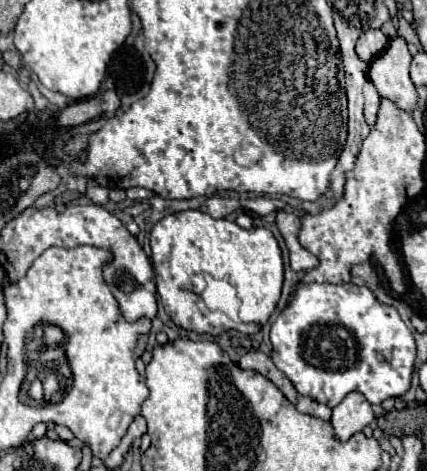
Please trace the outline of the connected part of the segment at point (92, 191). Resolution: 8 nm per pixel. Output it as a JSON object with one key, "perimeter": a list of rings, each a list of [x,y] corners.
{"perimeter":[[[93,179],[87,181],[87,197],[91,201],[109,201],[109,195],[107,195],[107,189],[101,187],[99,183],[95,183]]]}

